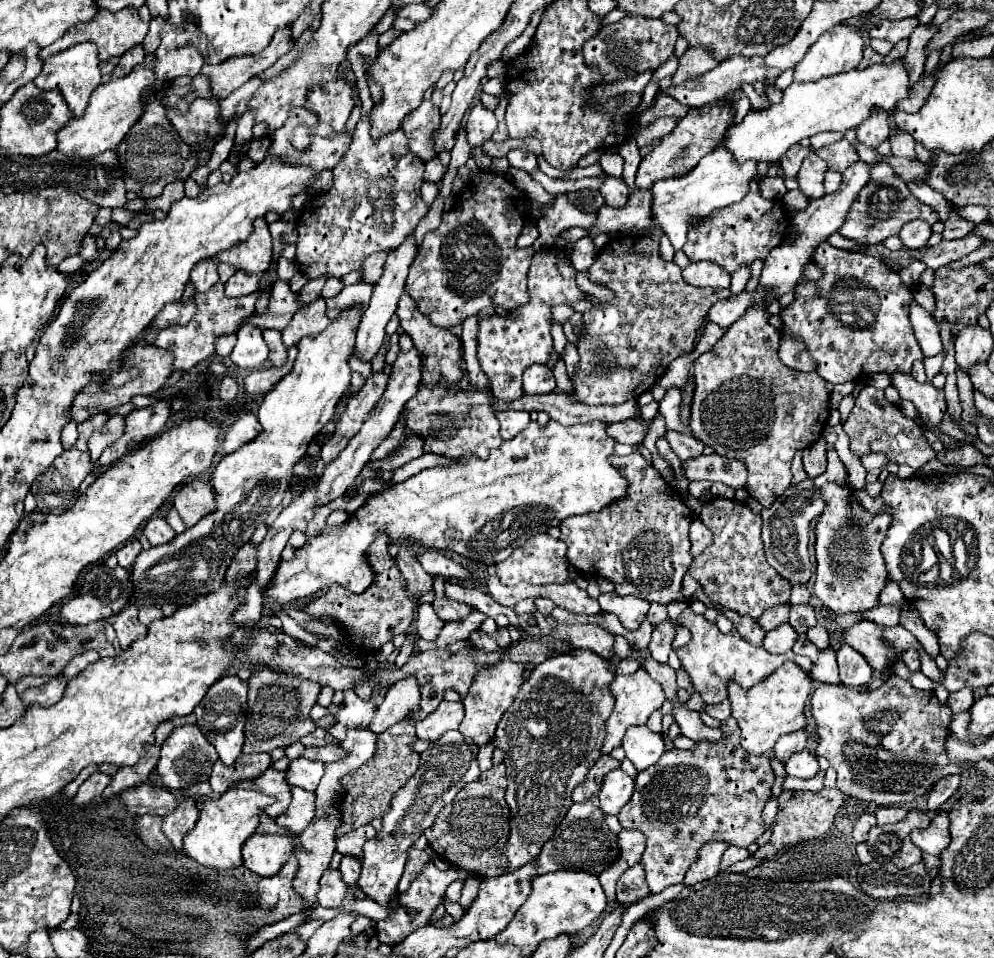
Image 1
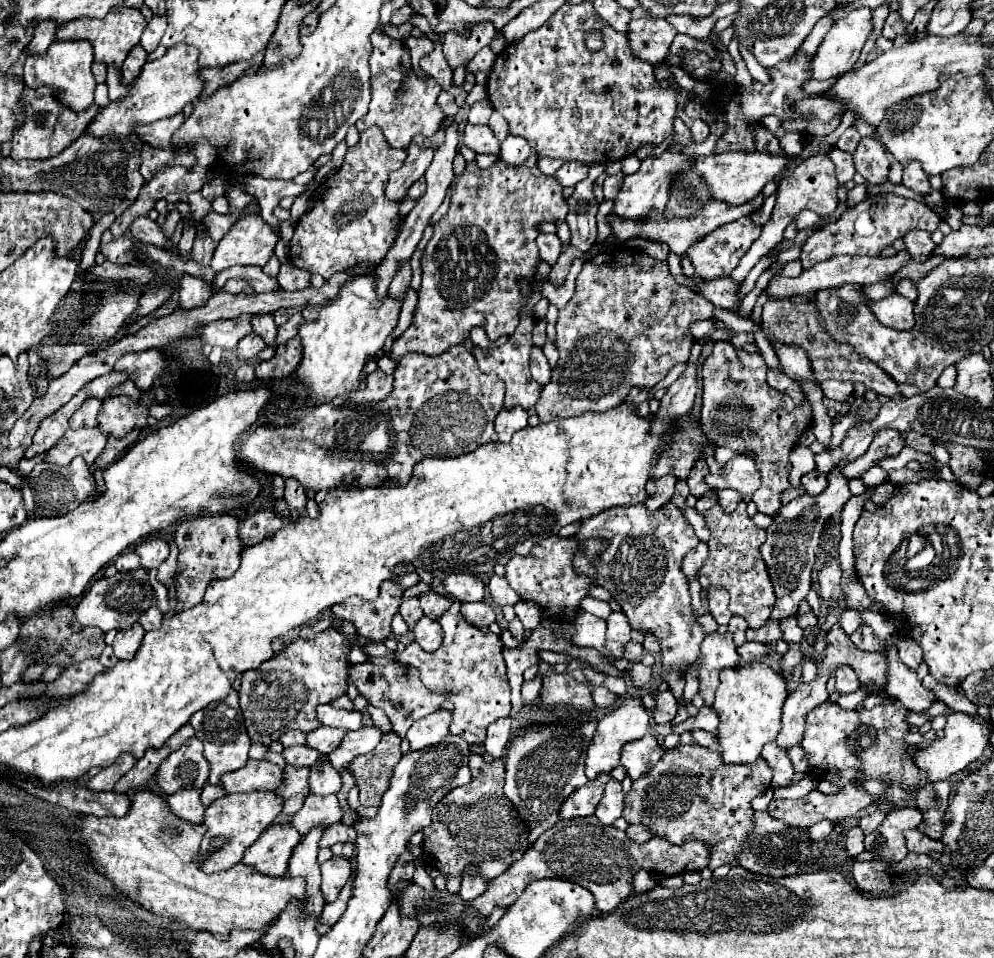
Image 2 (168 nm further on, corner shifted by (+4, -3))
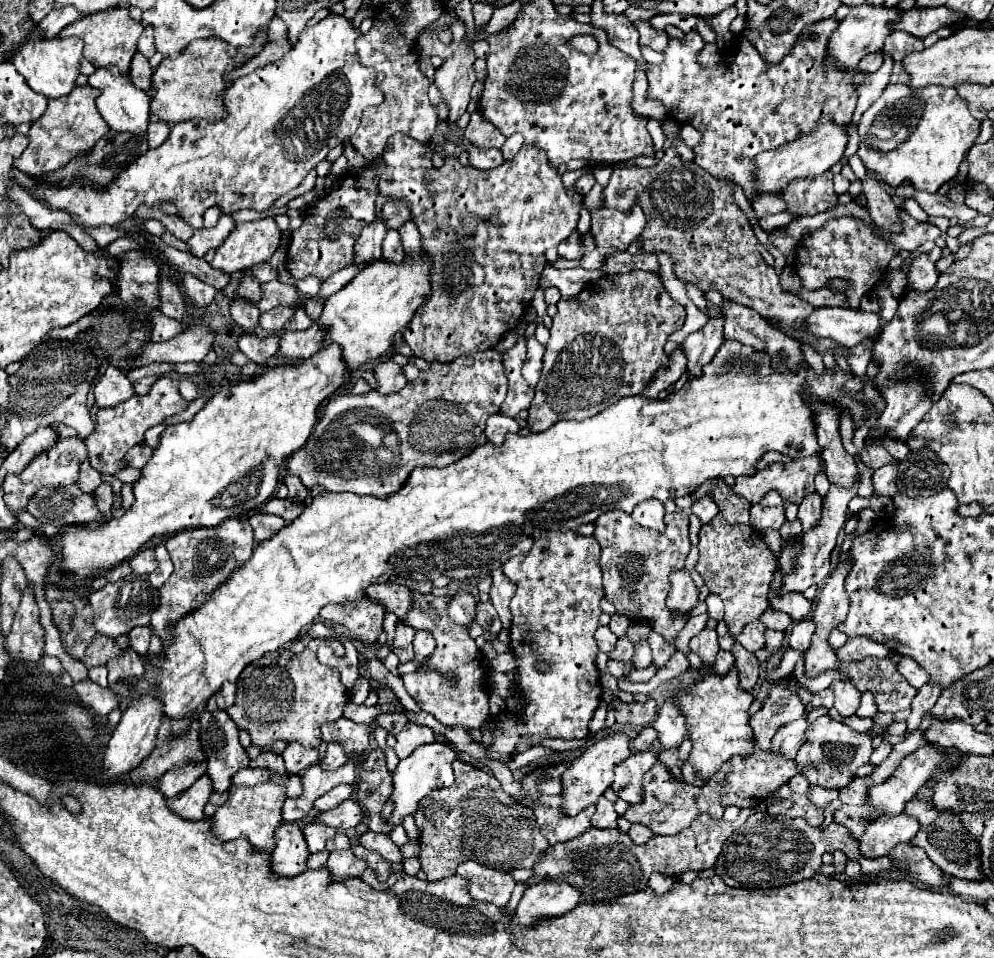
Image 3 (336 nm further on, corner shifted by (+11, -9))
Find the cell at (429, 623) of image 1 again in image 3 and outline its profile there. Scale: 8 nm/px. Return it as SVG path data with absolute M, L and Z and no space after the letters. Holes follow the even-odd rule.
M419 630L415 634L415 640L413 640L413 648L415 648L415 654L419 658L429 658L435 650L435 640L431 636L431 632L425 632L425 630Z

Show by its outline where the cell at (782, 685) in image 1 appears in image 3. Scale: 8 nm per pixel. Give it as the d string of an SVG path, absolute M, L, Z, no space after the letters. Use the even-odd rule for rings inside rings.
M731 668L727 674L717 676L717 674L705 674L699 682L689 684L687 688L677 692L677 708L685 716L685 724L689 726L689 740L693 742L691 754L689 754L689 764L695 768L695 774L703 780L713 776L725 760L731 756L749 756L753 750L753 730L749 728L749 706L753 702L753 696L745 690L739 688L739 676L737 670Z

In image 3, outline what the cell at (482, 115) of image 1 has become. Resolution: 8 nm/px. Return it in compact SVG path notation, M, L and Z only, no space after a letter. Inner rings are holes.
M469 148L469 164L481 170L491 170L501 166L505 160L497 148Z

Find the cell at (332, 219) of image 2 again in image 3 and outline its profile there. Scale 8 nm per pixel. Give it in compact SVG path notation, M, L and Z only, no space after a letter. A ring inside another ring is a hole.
M371 164L367 170L347 176L341 182L341 188L329 192L325 198L315 202L301 224L299 230L293 232L289 252L287 252L287 268L295 278L317 276L321 280L329 278L333 272L353 264L353 246L361 230L377 218L375 200L377 200L377 168Z

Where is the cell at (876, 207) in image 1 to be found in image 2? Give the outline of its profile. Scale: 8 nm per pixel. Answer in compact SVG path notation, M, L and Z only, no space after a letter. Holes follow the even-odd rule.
M880 194L880 196L866 196L860 204L846 210L836 222L826 224L822 230L816 230L802 246L800 262L804 268L824 262L838 254L868 254L878 256L884 246L890 246L896 238L902 238L908 230L926 230L934 232L940 224L940 216L930 210L926 204L894 196L894 194Z

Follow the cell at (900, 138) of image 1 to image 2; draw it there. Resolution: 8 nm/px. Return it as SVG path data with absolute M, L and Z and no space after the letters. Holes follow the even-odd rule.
M910 160L908 164L904 164L904 178L902 178L902 184L908 186L908 188L912 188L912 190L918 192L918 194L930 192L928 176L926 176L926 172L922 170L920 162L916 162L916 160Z

